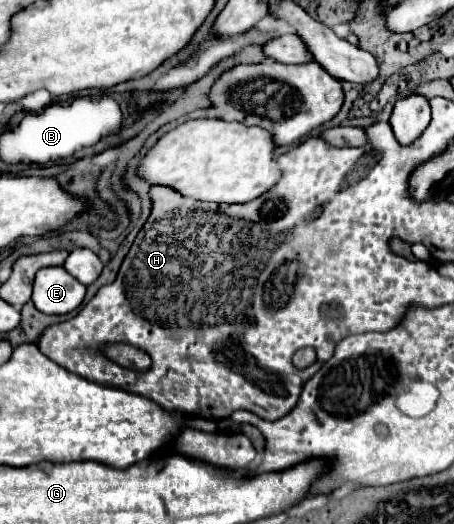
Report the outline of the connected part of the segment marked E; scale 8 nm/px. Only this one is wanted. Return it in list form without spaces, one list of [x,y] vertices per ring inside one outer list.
[[[52,266],[38,270],[32,302],[44,314],[68,314],[82,304],[84,294],[84,284],[74,280],[62,266]]]

